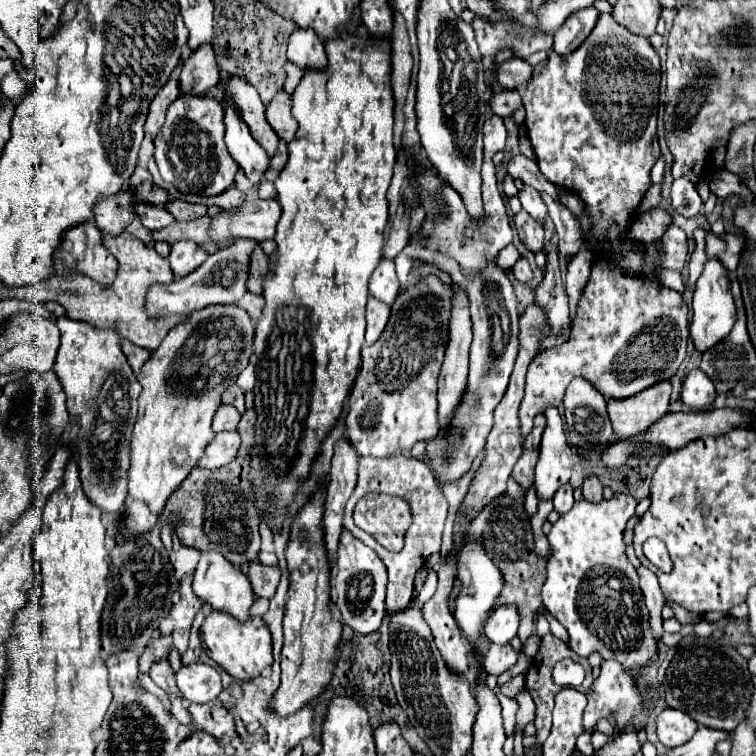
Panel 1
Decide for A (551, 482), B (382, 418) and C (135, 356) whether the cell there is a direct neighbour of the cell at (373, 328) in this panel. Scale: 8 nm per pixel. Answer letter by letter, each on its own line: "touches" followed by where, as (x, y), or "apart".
A: apart
B: touches (383, 330)
C: apart

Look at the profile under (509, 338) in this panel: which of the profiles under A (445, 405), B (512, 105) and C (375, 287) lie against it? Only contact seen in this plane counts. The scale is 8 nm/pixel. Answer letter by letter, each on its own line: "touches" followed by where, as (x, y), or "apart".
A: touches (468, 355)
B: touches (496, 115)
C: touches (397, 276)

